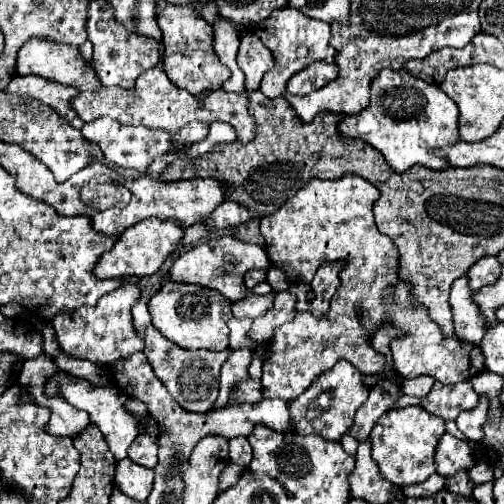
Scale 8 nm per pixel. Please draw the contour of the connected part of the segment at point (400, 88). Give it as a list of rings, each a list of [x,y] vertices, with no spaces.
[[[381,70],[371,86],[371,104],[359,114],[345,116],[339,130],[343,136],[361,138],[377,148],[395,172],[405,172],[413,164],[445,170],[449,168],[447,160],[435,152],[461,140],[457,120],[459,108],[437,84],[413,78],[405,70]]]

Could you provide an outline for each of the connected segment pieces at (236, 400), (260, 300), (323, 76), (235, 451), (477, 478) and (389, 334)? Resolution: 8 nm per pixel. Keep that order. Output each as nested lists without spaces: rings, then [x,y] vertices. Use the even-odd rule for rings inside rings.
[[[243,378],[243,382],[239,382],[239,386],[235,386],[233,394],[231,394],[231,402],[229,404],[259,403],[263,396],[261,396],[261,380],[257,378]]]
[[[253,292],[247,294],[247,298],[243,298],[241,302],[233,302],[233,316],[235,318],[257,318],[263,316],[271,306],[273,306],[273,298],[275,294],[265,294],[265,296],[257,296]]]
[[[313,62],[305,70],[291,76],[291,80],[287,82],[287,92],[305,96],[313,90],[327,86],[335,78],[337,78],[337,64],[335,62],[331,62],[331,64],[329,62]]]
[[[239,436],[239,438],[231,438],[229,440],[229,458],[233,464],[239,464],[239,466],[247,466],[251,462],[251,444],[247,442],[247,438]]]
[[[479,462],[473,466],[473,470],[469,472],[469,478],[473,480],[473,484],[483,484],[483,482],[491,482],[493,480],[493,466],[489,462]]]
[[[381,326],[381,328],[377,330],[377,334],[373,336],[373,348],[387,358],[387,356],[389,356],[389,342],[391,342],[397,334],[399,334],[397,330],[387,328],[387,326]]]

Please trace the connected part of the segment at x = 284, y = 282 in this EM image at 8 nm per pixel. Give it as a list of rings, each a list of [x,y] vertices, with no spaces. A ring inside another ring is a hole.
[[[275,266],[269,268],[269,272],[267,272],[267,282],[269,282],[277,292],[289,288],[289,280],[283,276],[283,270],[279,270],[279,268],[275,268]]]

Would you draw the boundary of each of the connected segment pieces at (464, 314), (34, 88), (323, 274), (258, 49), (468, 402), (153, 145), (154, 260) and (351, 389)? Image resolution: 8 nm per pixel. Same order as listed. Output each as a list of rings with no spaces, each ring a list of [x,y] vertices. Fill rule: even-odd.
[[[463,274],[457,278],[451,286],[449,294],[449,304],[453,310],[453,324],[455,324],[455,334],[467,342],[479,344],[485,330],[483,330],[483,314],[479,314],[479,306],[471,302],[473,290],[469,288],[469,278]]]
[[[15,76],[7,84],[5,90],[13,92],[13,94],[23,94],[23,97],[35,98],[35,100],[51,106],[67,122],[77,116],[71,106],[71,98],[77,96],[77,90],[71,86],[61,86],[61,84],[45,80],[41,76]]]
[[[327,264],[317,270],[317,276],[309,284],[295,284],[293,294],[297,298],[297,312],[311,312],[321,318],[329,310],[329,302],[337,290],[341,268],[337,264]]]
[[[243,30],[241,46],[237,52],[237,64],[245,74],[245,90],[253,92],[259,90],[263,74],[271,70],[275,60],[271,50],[253,32]]]
[[[469,380],[459,382],[455,386],[435,382],[431,386],[431,392],[421,400],[421,406],[435,416],[441,416],[445,420],[455,420],[459,412],[475,408],[477,402],[479,396],[475,394]]]
[[[97,118],[95,122],[83,124],[81,134],[83,138],[87,138],[87,142],[95,142],[107,160],[115,162],[117,166],[133,168],[139,172],[145,172],[157,156],[163,156],[169,150],[179,150],[171,146],[171,134],[165,130],[149,130],[145,126],[123,126],[111,118]]]
[[[149,218],[139,222],[137,226],[127,228],[119,240],[115,242],[113,250],[103,254],[95,266],[95,276],[99,278],[119,278],[119,276],[151,276],[155,274],[161,264],[175,252],[183,238],[183,226],[179,222]]]
[[[347,360],[337,362],[329,372],[325,372],[323,376],[315,378],[315,382],[295,400],[289,402],[291,406],[291,426],[295,426],[295,434],[317,434],[321,438],[339,442],[343,438],[343,434],[351,428],[351,422],[355,418],[355,410],[359,410],[359,406],[363,406],[363,402],[367,402],[367,388],[363,386],[363,376],[361,372],[349,364]],[[321,394],[329,394],[329,404],[321,406],[319,404],[319,396]]]

